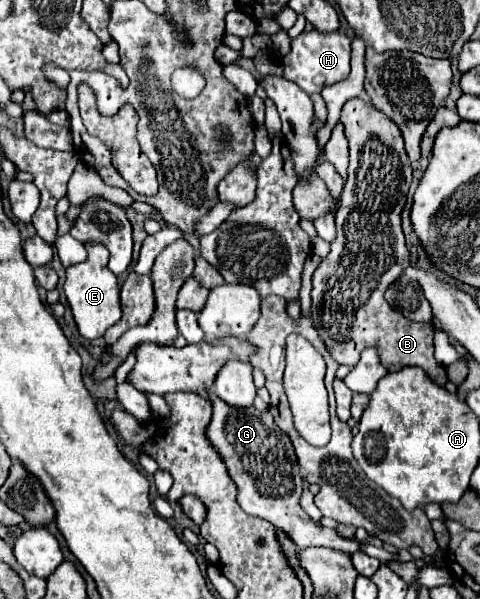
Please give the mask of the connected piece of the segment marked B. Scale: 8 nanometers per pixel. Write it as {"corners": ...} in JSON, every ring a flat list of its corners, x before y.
{"corners":[[352,98,344,104,340,120,344,124,344,134,350,148,350,166,340,194,340,204,334,214,336,240,330,244,330,254,320,262,312,276,312,324,320,332,328,352,338,364,354,366,364,348,376,346,380,342,380,358,388,372,396,372,404,366,420,366,432,382,444,386,448,382,448,376,446,368,440,368,434,358,434,326,410,322,408,318,394,312,384,300,384,292,388,290,392,280,398,280,400,274,410,266,410,254,400,226,400,212,406,204,406,194,412,180,412,166,404,150,402,134,388,116,358,98]]}

